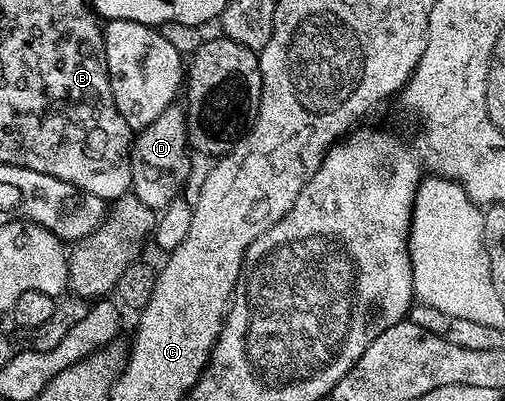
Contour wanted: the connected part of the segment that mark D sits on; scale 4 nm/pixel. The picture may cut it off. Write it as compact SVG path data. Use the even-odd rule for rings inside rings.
M177 105L169 106L158 119L155 119L155 123L149 124L136 134L130 146L132 194L149 209L164 210L178 194L176 184L189 173L191 165L187 151L189 152L189 144L184 110Z

